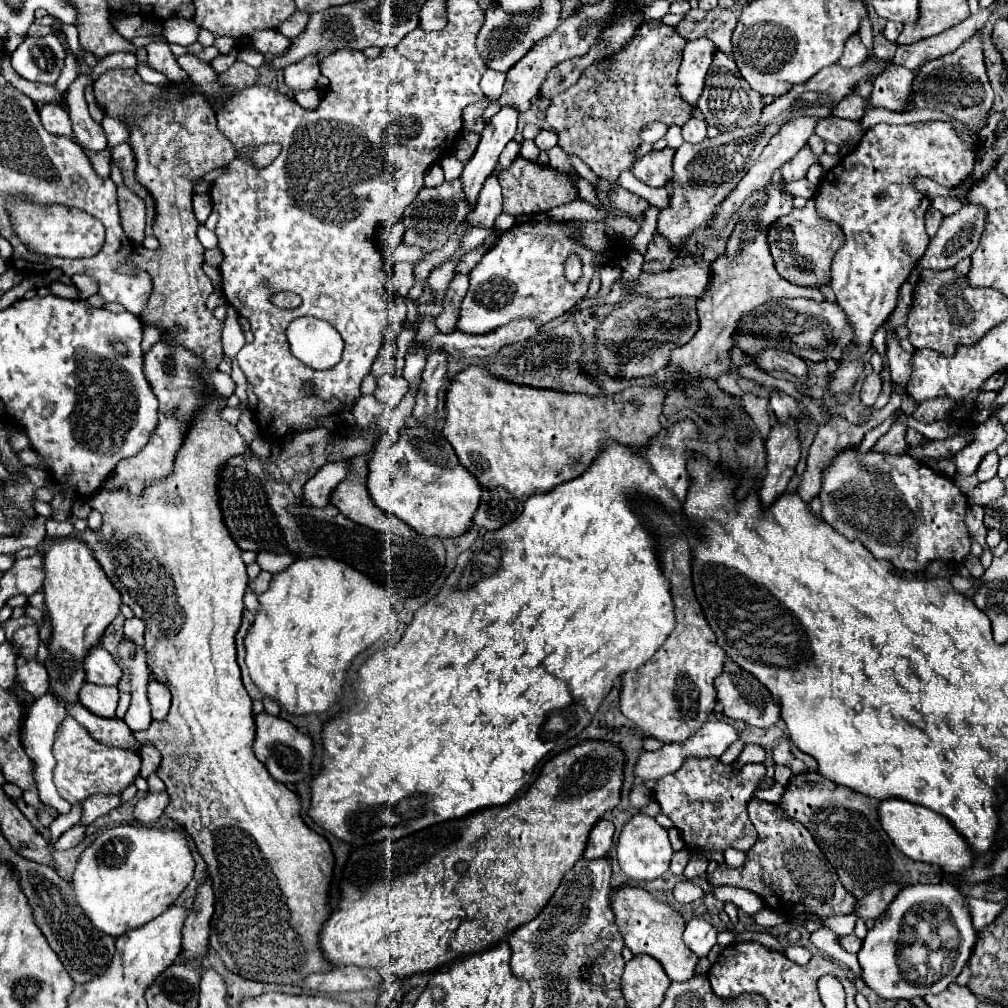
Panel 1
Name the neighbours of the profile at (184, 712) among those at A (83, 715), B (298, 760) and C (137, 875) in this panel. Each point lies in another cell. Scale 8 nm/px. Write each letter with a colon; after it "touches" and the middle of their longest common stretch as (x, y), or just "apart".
A: touches (137, 739)
B: touches (257, 757)
C: touches (184, 831)

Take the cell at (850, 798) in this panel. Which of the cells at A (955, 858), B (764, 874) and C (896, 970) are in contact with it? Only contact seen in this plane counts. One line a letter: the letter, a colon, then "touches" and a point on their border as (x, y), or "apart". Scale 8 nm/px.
A: touches (893, 841)
B: touches (819, 848)
C: touches (916, 883)

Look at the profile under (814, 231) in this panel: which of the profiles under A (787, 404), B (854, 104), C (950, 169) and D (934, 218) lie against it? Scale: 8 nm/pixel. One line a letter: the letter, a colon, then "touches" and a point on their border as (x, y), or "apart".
A: apart
B: apart
C: touches (838, 227)
D: apart

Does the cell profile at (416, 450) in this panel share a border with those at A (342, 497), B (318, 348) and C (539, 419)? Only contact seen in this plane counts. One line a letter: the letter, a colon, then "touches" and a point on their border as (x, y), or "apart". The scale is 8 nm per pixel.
A: touches (381, 508)
B: apart
C: touches (467, 470)

